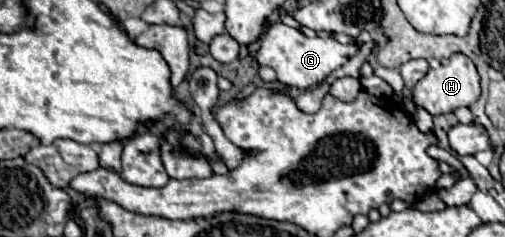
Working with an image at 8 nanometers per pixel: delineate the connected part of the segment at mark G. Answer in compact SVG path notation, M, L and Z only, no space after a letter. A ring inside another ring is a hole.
M274 23L268 27L268 31L262 37L258 63L272 67L280 83L296 89L308 89L322 83L332 71L342 67L346 61L344 54L348 58L352 57L362 45L363 43L357 40L354 43L341 44L332 37L304 37L298 29L286 27L282 23Z

